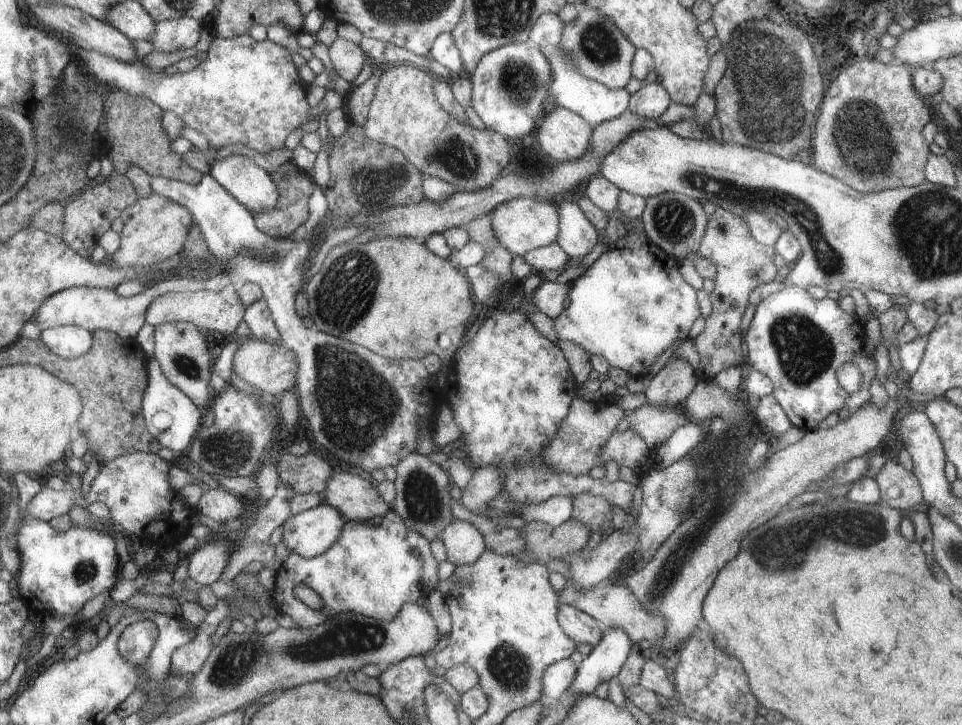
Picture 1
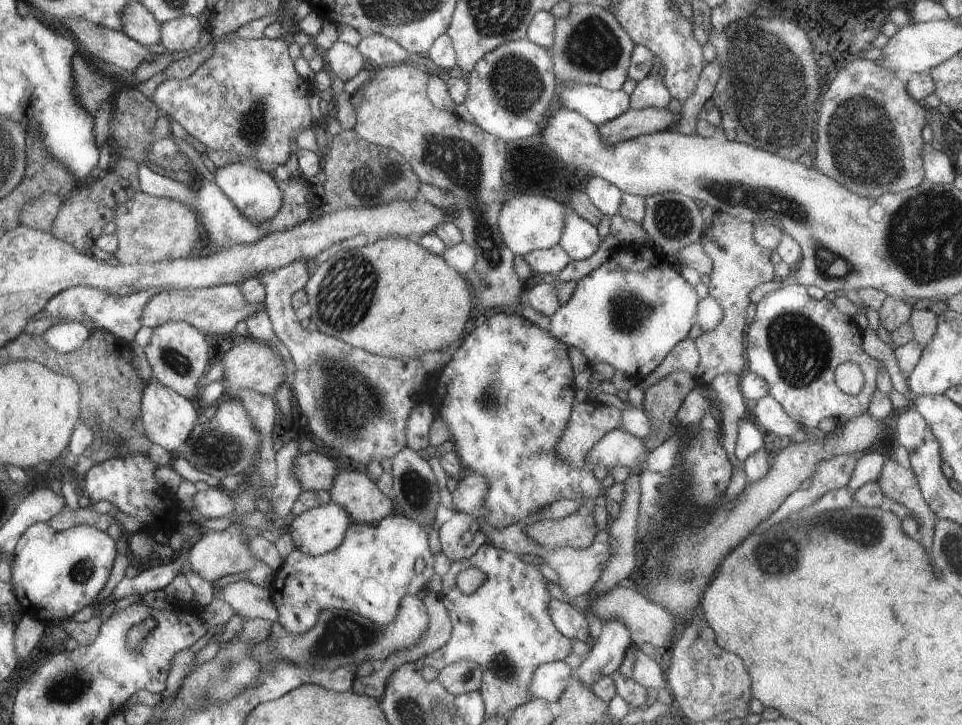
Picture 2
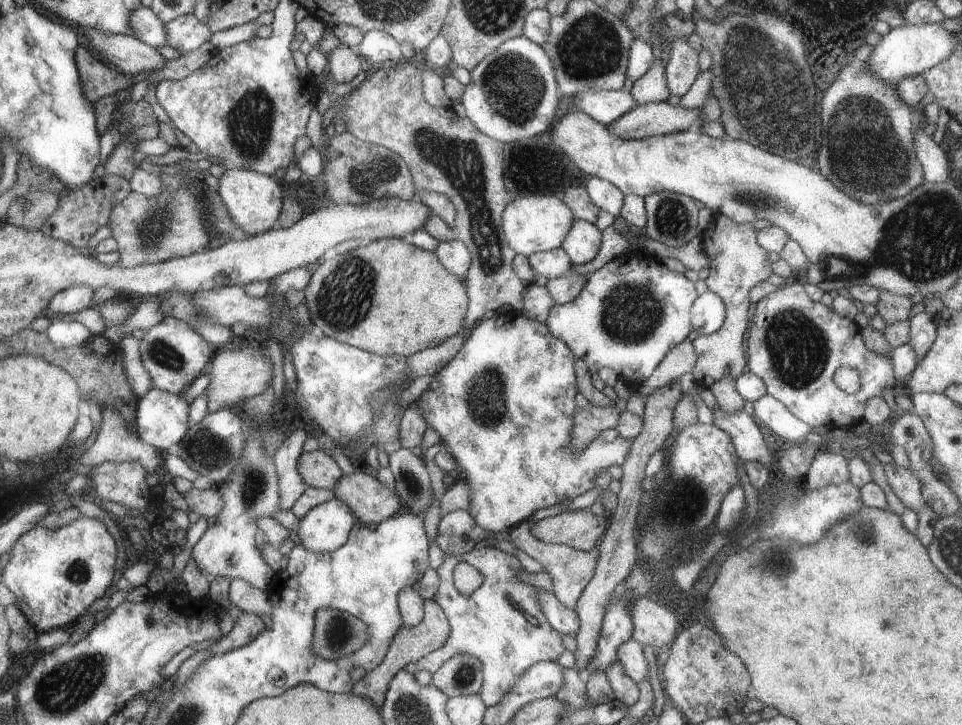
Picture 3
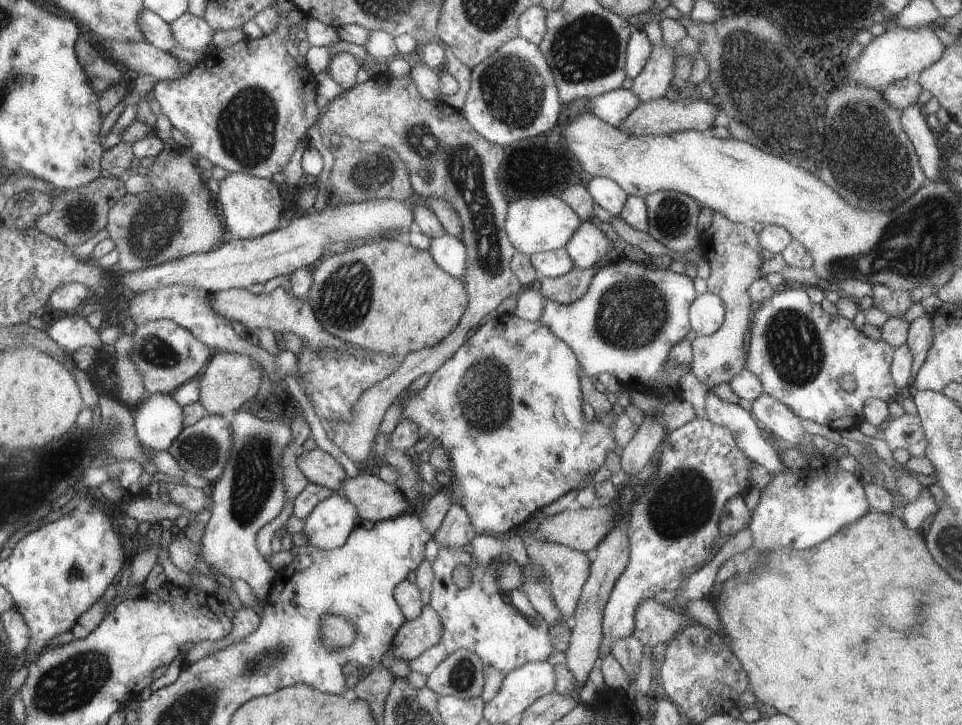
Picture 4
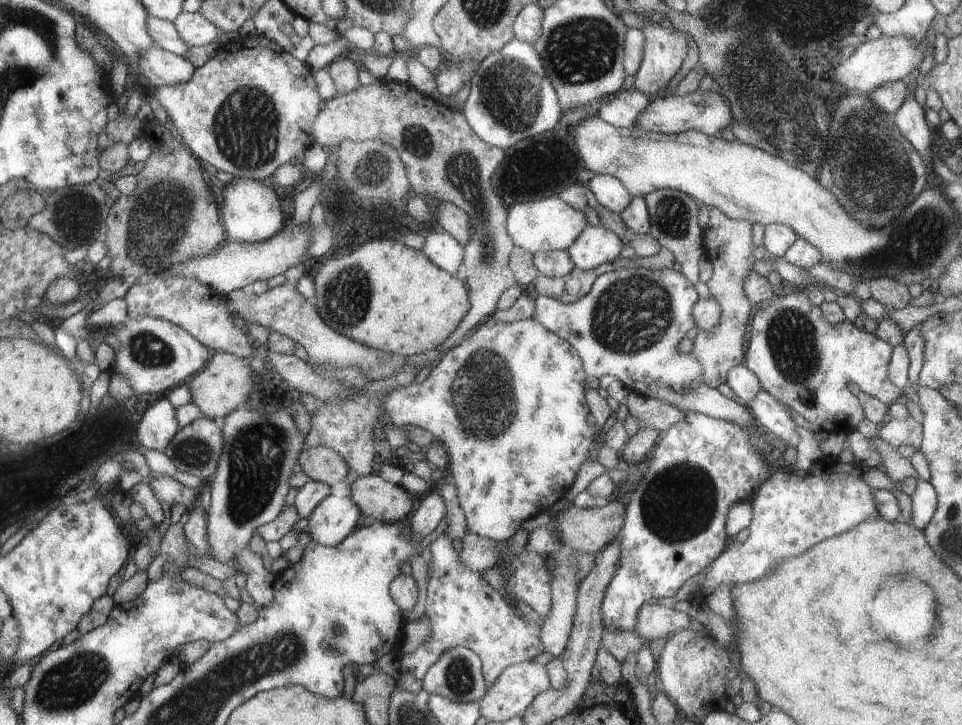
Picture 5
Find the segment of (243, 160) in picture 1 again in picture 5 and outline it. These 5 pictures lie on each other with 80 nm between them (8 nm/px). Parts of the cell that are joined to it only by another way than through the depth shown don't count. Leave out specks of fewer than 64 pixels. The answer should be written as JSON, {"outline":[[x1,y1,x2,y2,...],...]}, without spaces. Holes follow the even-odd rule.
{"outline":[[235,178,222,189,222,208,224,229,227,230,229,241,264,242,279,235,284,226,284,216,280,210,280,198,276,192,260,180]]}

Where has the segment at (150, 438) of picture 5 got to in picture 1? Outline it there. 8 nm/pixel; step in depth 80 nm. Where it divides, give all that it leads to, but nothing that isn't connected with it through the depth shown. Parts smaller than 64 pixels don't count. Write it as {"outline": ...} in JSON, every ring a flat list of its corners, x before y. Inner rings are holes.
{"outline":[[156,357,148,359,146,363,147,387,143,394,141,411,146,418,147,429,163,448,170,448,174,452,185,451,189,448,191,440,199,432,202,424,208,419,184,392,167,380]]}

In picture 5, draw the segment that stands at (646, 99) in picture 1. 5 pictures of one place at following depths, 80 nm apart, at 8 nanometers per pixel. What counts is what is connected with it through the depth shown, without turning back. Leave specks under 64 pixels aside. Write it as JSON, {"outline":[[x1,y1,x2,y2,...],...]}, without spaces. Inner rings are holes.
{"outline":[[656,23,645,24,640,30,644,34,643,58,640,69,635,75,633,89,646,96,653,96,659,91,663,93,668,83,679,72,688,52,688,40,682,32,672,28,665,29]]}

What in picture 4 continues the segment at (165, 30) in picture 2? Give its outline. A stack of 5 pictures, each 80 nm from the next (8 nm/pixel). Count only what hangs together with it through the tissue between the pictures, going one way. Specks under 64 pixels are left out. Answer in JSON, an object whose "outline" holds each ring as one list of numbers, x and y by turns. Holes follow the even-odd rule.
{"outline":[[188,11,170,24,174,40,178,47,185,50,200,51,208,48,213,42,215,30,206,24,203,18,196,18]]}

